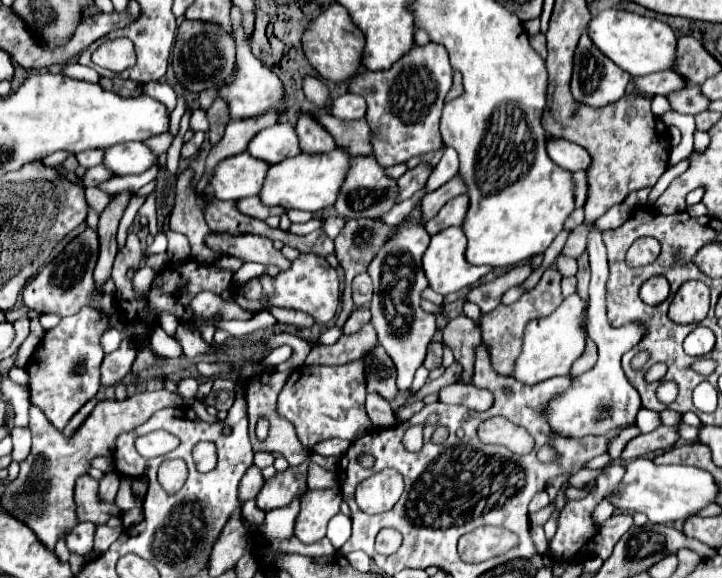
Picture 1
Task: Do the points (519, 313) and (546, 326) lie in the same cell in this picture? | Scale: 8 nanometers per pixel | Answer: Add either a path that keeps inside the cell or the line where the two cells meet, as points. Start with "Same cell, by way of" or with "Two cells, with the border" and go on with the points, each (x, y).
Two cells, with the border (513, 376), (514, 361), (522, 350), (522, 339), (526, 325), (532, 319), (539, 319), (540, 317), (550, 315), (562, 303), (563, 298)

